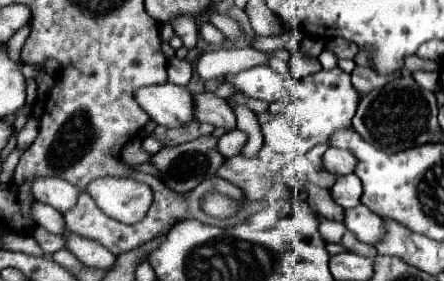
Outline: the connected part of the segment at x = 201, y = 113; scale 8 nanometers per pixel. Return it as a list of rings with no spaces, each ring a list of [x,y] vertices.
[[[197,92],[193,94],[195,118],[201,122],[209,122],[213,126],[223,126],[227,130],[235,128],[235,114],[229,104],[213,92]]]

